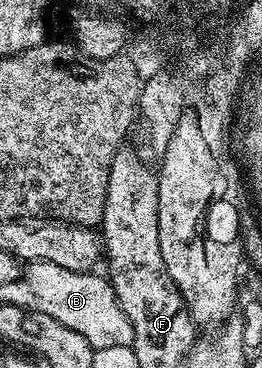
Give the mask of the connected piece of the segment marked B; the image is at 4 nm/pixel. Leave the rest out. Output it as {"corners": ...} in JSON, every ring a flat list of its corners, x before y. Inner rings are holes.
{"corners":[[46,261,31,262,23,269,21,277,24,286,36,286,36,290,28,290,28,302,20,298,20,307,52,316,79,335,86,336,87,342,96,351,131,346,133,329,130,320,117,302,112,283,107,277,98,275,96,272,76,273],[32,294,40,294,40,298,32,298]]}

